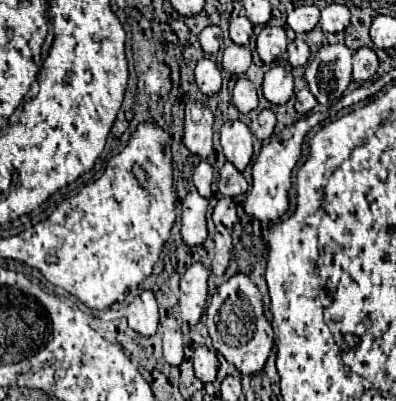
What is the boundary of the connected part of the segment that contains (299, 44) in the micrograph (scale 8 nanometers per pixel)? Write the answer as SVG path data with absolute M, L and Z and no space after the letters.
M294 39L294 41L288 45L288 63L290 63L292 67L306 65L306 63L308 63L308 57L310 57L310 47L308 47L302 39Z

